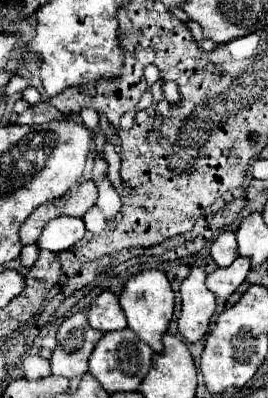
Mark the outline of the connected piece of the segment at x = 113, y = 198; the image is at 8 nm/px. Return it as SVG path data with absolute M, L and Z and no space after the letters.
M94 151L92 181L96 183L96 189L98 189L98 201L96 201L96 205L104 211L106 219L110 219L110 217L114 217L114 213L118 213L120 195L112 187L112 183L110 183L110 179L108 179L106 173L108 173L108 165L104 161L104 155L100 155L98 151Z

